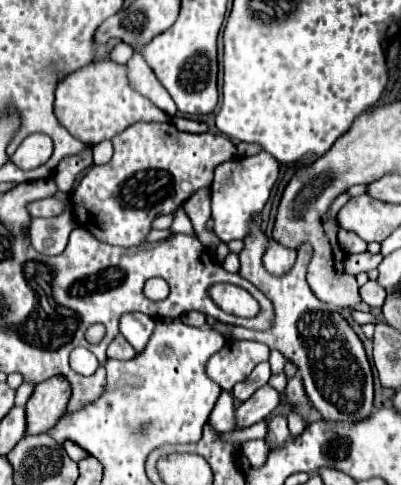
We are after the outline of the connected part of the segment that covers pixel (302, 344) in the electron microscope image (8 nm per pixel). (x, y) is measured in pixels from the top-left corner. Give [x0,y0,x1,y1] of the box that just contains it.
[228,215,374,423]

